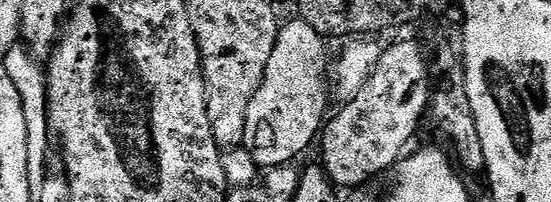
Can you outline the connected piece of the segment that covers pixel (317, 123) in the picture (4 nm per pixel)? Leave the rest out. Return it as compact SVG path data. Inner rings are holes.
M294 20L280 28L277 47L273 47L273 56L269 59L269 67L265 67L261 87L249 103L244 140L246 148L261 167L292 164L296 160L294 157L301 156L314 141L316 144L328 116L328 42L313 31L309 23Z

